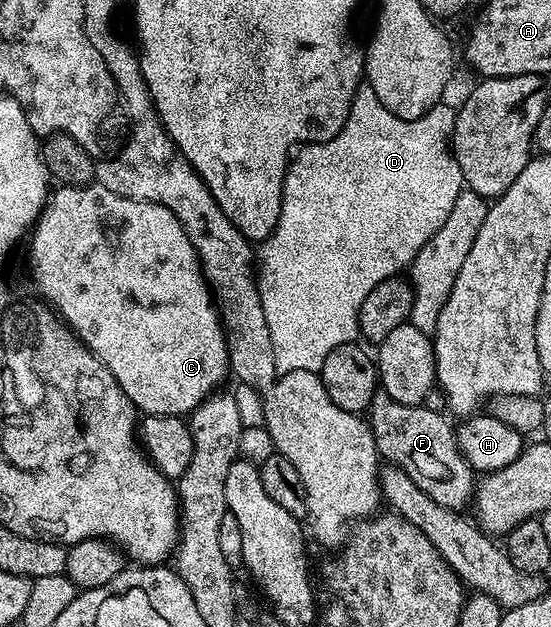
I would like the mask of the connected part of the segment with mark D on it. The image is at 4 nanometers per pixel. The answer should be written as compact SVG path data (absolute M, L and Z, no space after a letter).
M362 85L356 90L356 96L352 98L352 108L346 117L346 125L340 132L324 143L309 143L295 152L294 158L288 164L288 172L284 174L280 216L272 234L259 244L258 266L254 271L258 293L262 297L262 313L266 313L266 329L270 331L270 345L274 347L274 365L277 372L319 372L322 361L330 357L330 349L338 349L338 345L357 342L361 338L358 313L370 289L374 289L374 285L386 281L392 275L400 275L411 264L419 250L430 241L434 233L446 224L454 201L458 200L460 192L466 187L462 169L458 169L458 161L452 155L450 142L452 130L456 124L456 112L455 106L451 107L447 101L441 101L430 108L421 119L399 119L394 117L394 113L390 113L390 109L386 109L386 105L382 105L382 101L378 101L372 87Z

